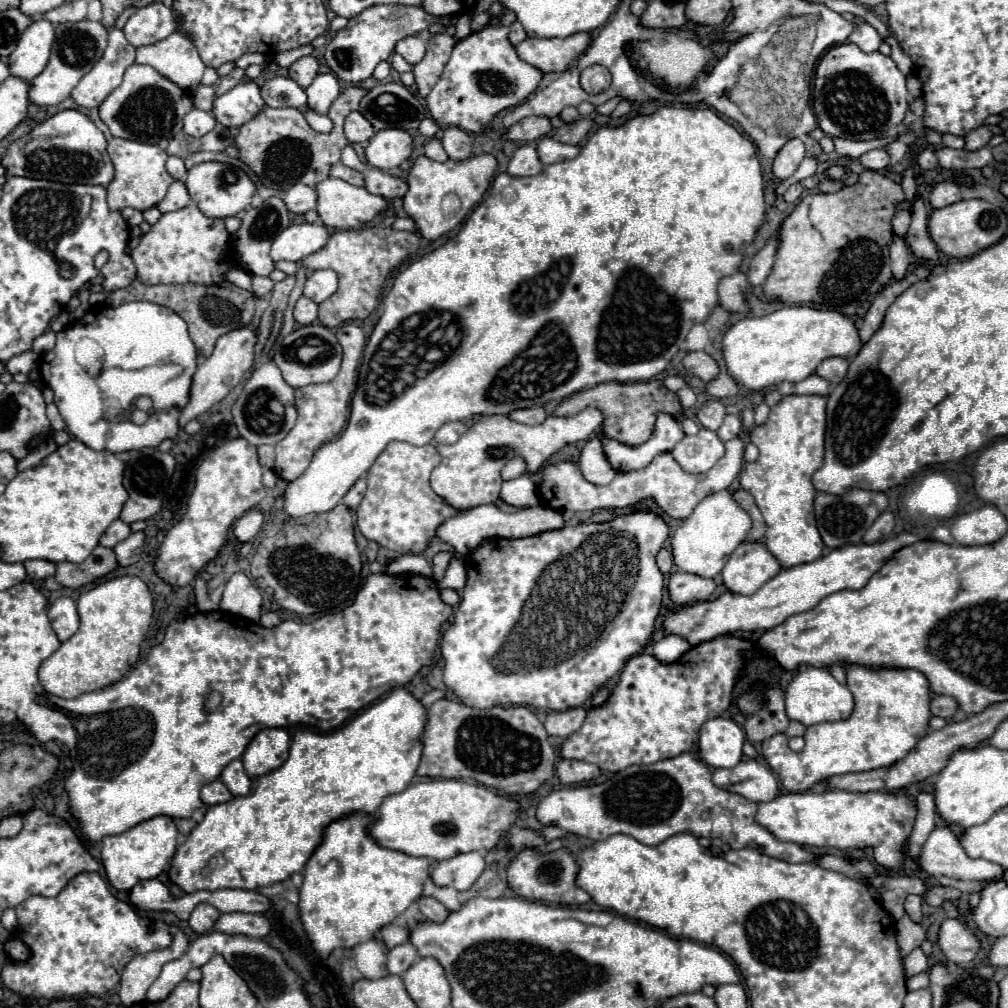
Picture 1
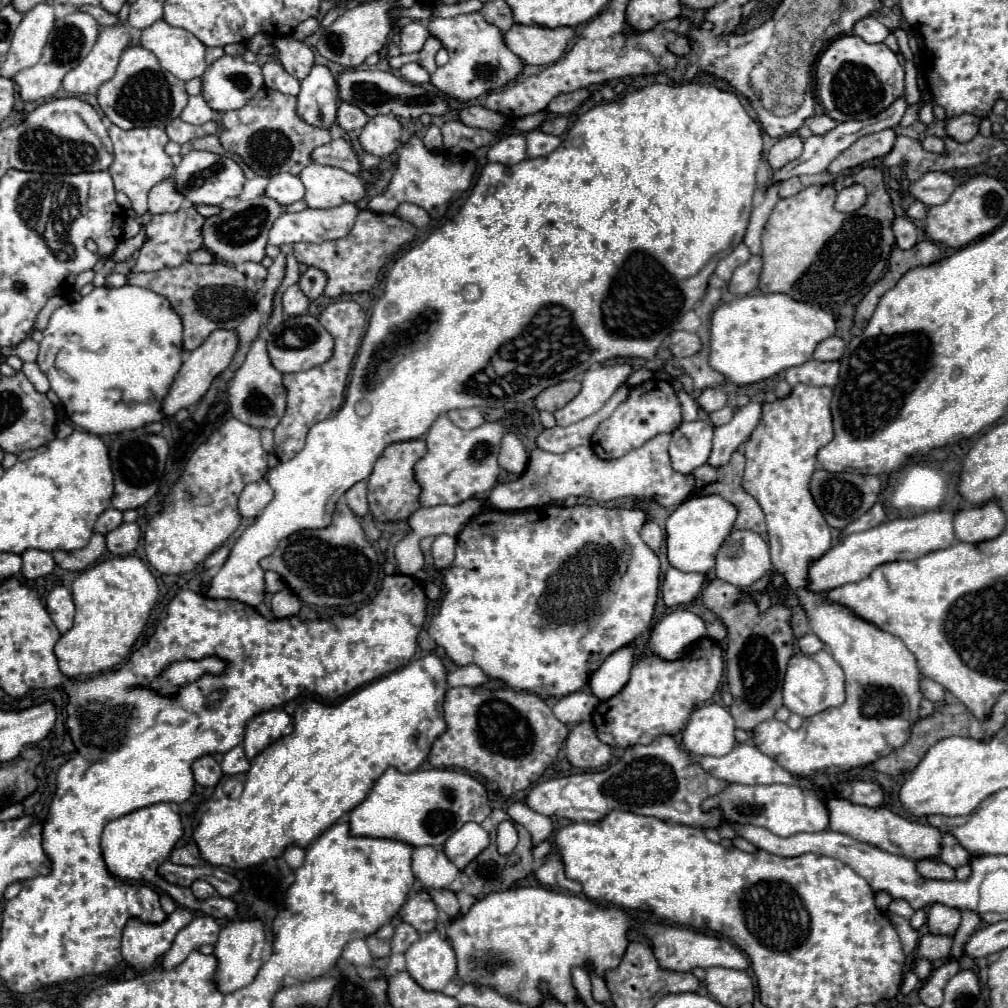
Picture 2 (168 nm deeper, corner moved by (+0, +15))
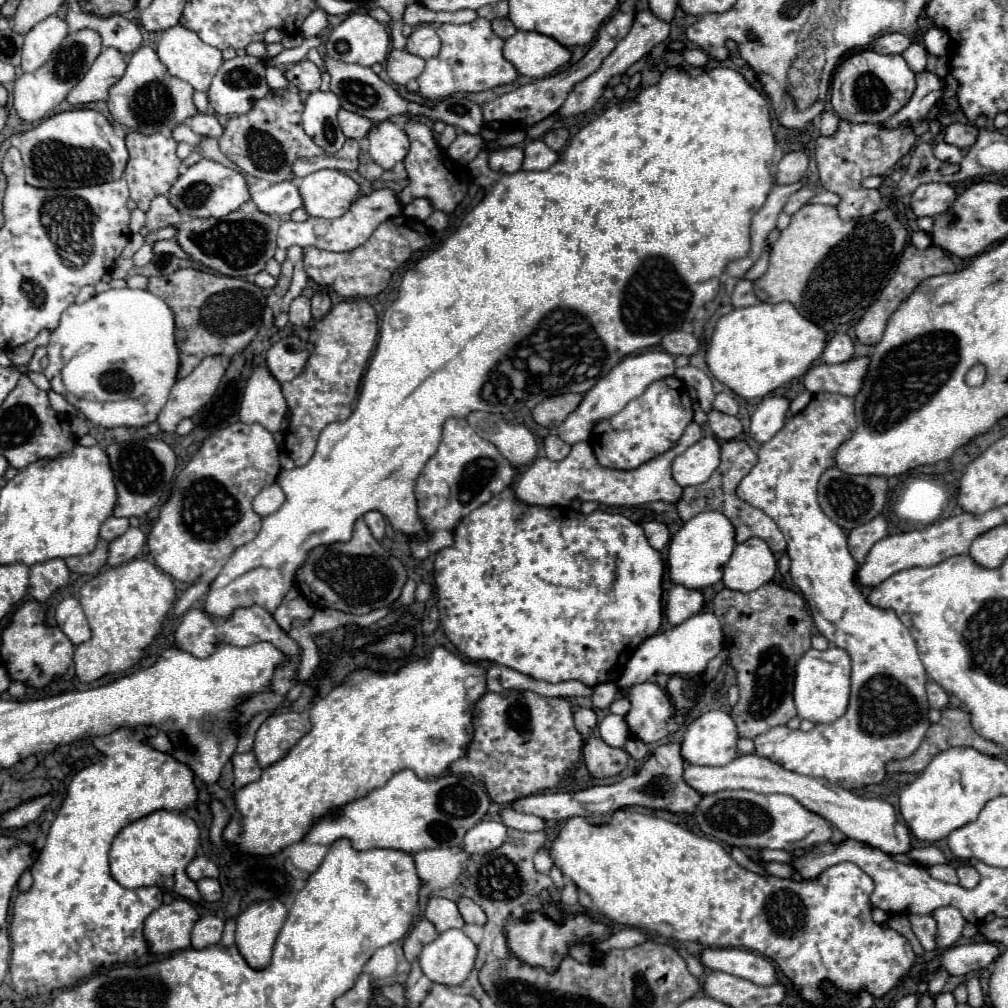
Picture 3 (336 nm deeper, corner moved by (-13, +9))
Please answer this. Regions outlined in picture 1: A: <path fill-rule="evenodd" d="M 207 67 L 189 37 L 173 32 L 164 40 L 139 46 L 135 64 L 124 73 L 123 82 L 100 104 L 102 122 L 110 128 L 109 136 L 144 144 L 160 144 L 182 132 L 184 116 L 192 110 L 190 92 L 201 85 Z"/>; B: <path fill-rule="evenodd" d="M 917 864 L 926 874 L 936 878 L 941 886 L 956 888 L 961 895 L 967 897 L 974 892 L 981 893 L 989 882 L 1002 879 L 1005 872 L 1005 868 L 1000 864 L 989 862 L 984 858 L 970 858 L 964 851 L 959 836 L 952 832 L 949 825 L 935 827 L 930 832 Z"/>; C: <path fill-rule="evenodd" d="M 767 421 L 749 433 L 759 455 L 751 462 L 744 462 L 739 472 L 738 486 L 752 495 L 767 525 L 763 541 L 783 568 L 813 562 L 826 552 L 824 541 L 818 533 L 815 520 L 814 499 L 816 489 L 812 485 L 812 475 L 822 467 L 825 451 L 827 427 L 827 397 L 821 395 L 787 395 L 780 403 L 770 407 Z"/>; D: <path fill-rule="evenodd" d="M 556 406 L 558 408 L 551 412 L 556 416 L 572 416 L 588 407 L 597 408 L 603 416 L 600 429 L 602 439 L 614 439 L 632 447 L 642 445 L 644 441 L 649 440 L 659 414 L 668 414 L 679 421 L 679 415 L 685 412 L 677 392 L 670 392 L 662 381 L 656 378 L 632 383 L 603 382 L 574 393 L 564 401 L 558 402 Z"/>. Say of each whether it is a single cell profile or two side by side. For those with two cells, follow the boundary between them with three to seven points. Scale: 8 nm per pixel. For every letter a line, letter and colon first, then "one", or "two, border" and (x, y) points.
A: two, border (135, 63), (151, 65), (189, 92)
B: one
C: one
D: one

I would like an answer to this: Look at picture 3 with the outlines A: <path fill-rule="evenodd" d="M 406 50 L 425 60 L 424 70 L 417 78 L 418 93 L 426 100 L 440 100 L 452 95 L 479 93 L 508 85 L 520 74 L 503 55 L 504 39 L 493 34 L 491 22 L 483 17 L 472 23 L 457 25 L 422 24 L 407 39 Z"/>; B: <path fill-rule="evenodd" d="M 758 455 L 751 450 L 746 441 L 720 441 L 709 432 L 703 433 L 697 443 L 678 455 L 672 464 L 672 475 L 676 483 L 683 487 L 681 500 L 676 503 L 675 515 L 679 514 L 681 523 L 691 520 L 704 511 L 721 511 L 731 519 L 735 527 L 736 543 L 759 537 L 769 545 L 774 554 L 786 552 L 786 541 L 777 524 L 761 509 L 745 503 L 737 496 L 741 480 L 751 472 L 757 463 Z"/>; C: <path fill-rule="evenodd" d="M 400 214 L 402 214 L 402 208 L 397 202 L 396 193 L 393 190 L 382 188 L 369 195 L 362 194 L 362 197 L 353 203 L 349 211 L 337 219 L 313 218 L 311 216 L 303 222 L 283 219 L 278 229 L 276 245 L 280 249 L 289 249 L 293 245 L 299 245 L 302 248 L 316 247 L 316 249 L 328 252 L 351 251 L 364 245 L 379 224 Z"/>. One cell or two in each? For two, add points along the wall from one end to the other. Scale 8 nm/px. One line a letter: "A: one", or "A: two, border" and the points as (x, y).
A: two, border (435, 25), (436, 34), (440, 40), (440, 48), (434, 56), (425, 61)
B: two, border (722, 442), (720, 444), (719, 463), (713, 472), (703, 482), (683, 488)
C: one

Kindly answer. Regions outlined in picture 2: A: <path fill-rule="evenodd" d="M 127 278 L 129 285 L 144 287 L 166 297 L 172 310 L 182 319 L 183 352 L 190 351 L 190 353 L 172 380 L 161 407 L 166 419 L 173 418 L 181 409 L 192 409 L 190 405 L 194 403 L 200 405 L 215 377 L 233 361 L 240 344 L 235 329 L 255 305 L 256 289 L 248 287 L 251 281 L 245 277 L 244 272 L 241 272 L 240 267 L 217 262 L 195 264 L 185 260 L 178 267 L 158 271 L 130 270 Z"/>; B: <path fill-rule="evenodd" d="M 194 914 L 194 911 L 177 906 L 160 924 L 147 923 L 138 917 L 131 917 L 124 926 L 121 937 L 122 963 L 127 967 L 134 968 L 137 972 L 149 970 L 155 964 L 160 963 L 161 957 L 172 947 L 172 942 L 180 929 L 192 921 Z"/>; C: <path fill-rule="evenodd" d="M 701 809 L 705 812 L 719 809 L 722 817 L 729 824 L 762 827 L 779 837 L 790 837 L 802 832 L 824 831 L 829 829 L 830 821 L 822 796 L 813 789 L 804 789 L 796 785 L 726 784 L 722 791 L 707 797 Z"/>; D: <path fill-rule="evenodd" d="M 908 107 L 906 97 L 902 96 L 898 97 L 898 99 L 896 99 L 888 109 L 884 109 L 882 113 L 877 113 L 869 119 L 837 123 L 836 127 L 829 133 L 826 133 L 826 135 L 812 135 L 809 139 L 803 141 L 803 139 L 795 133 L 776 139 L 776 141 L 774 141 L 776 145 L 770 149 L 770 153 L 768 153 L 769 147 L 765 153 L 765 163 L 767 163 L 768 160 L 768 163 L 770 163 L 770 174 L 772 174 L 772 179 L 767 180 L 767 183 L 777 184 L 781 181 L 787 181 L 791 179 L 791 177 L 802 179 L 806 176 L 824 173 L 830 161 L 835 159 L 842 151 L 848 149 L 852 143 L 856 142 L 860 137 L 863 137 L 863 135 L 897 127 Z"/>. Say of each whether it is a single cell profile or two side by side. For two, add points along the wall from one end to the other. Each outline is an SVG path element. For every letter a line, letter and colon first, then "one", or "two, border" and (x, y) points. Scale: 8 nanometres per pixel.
A: two, border (234, 330), (218, 328), (190, 351)
B: one
C: one
D: two, border (803, 141), (802, 150), (795, 159), (771, 171)

